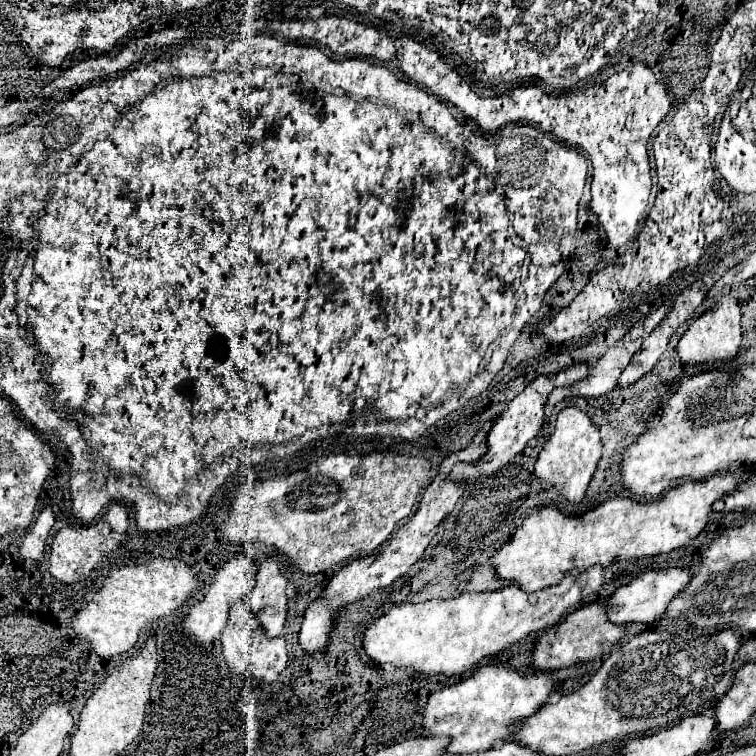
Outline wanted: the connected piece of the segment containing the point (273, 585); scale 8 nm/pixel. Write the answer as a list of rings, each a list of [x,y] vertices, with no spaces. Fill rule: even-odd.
[[[267,559],[257,573],[257,583],[249,595],[251,611],[263,623],[267,637],[279,637],[287,615],[287,579],[281,575],[277,561]]]

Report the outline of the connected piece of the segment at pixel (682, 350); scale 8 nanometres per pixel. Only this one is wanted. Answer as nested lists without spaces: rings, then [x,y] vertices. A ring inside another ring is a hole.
[[[727,295],[691,323],[691,327],[683,333],[683,337],[677,345],[677,353],[679,353],[683,365],[705,365],[705,363],[713,363],[717,359],[733,359],[739,351],[739,341],[741,341],[739,303],[735,297]]]

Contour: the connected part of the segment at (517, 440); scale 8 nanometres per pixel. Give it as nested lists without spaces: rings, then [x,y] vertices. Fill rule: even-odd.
[[[537,377],[531,385],[525,387],[523,393],[519,393],[509,405],[507,409],[493,421],[489,433],[487,433],[487,453],[477,461],[477,463],[457,463],[451,473],[449,473],[449,481],[463,481],[467,485],[477,483],[481,477],[493,475],[497,473],[501,467],[505,467],[511,459],[515,459],[519,453],[523,453],[527,441],[531,441],[539,427],[541,427],[541,419],[543,419],[543,405],[549,397],[549,393],[555,389],[553,385],[553,377]]]

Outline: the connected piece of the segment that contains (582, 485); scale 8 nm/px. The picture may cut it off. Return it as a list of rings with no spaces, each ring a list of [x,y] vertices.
[[[565,407],[557,417],[555,431],[543,443],[543,449],[535,463],[535,473],[539,481],[553,485],[567,501],[581,503],[599,459],[601,459],[601,439],[589,415],[583,413],[579,407]]]

